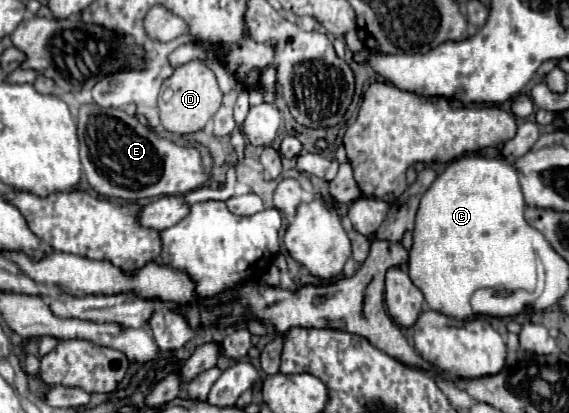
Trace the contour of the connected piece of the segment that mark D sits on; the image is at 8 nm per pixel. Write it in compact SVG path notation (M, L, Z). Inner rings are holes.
M190 60L174 68L172 76L164 80L158 96L162 126L168 132L176 132L176 134L190 134L190 132L202 130L206 122L216 114L220 104L222 104L222 92L218 88L216 76L202 60Z

